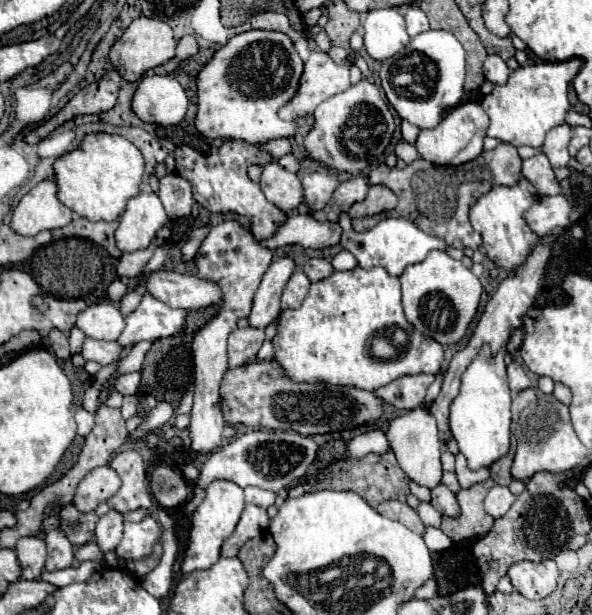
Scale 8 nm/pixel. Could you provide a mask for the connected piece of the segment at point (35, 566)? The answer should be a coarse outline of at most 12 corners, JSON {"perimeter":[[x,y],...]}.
{"perimeter":[[22,537],[16,545],[22,579],[38,579],[46,561],[40,537]]}

